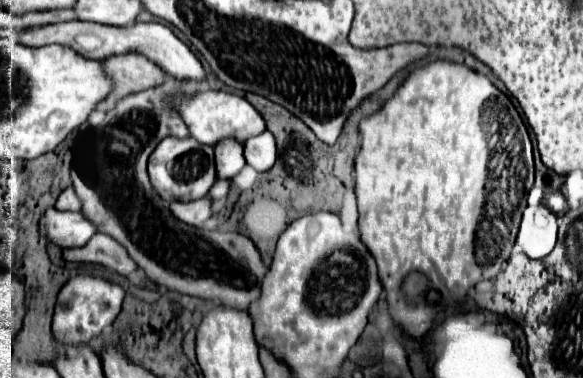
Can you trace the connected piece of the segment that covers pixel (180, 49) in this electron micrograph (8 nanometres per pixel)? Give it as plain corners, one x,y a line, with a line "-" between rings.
62,22
62,24
50,24
50,26
34,26
30,30
20,30
16,34
20,44
26,46
46,46
46,44
62,44
62,46
70,46
76,52
80,52
86,58
94,58
94,60
106,60
108,56
116,56
116,54
126,54
126,52
138,52
144,54
148,60
152,60
154,64
158,64
162,70
166,70
168,76
174,76
178,80
198,80
204,82
204,68
200,64
200,60
190,52
190,48
178,40
174,36
174,32
164,26
164,24
156,24
156,22
138,22
134,26
104,26
104,24
94,24
94,22

